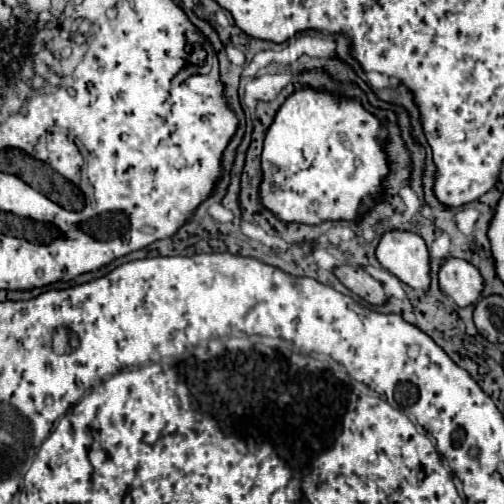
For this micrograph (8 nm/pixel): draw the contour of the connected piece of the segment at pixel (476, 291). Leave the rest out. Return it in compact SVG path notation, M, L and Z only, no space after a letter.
M445 259L439 267L439 289L459 307L475 305L483 291L483 279L471 263L463 259Z

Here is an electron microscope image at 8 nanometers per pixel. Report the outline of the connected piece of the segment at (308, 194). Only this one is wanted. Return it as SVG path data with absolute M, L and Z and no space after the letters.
M315 89L295 91L281 105L273 125L265 135L261 153L263 207L285 223L317 225L327 219L355 219L361 211L365 211L371 195L379 193L389 171L383 151L383 137L379 137L379 131L379 119L367 113L359 101L341 99Z

